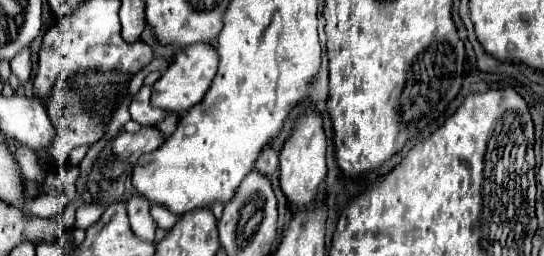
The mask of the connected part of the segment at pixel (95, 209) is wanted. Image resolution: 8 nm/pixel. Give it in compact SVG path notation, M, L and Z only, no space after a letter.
M100 203L80 206L76 211L76 222L72 230L78 228L86 230L89 226L92 226L99 220L105 208L106 205Z

